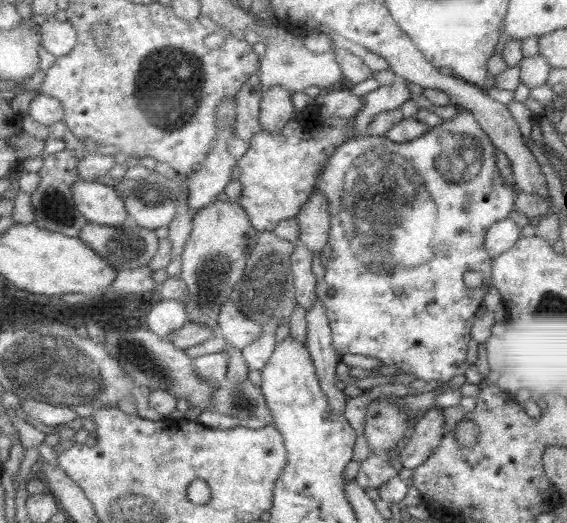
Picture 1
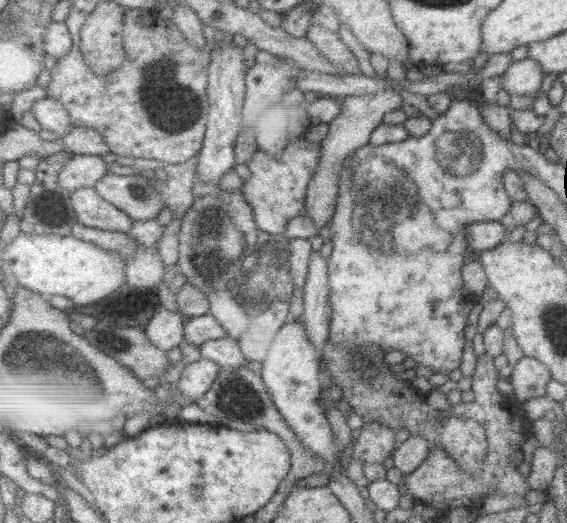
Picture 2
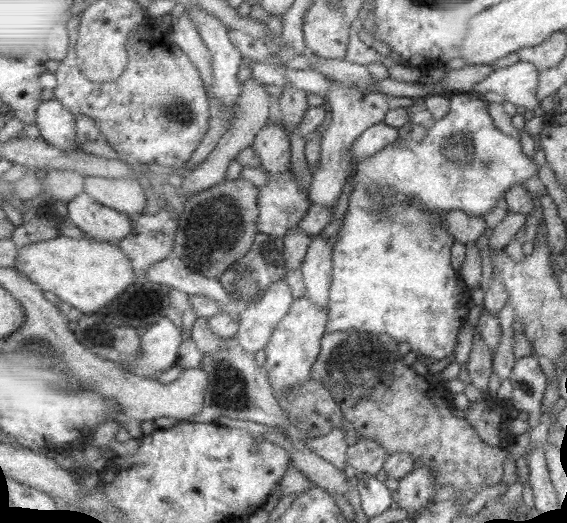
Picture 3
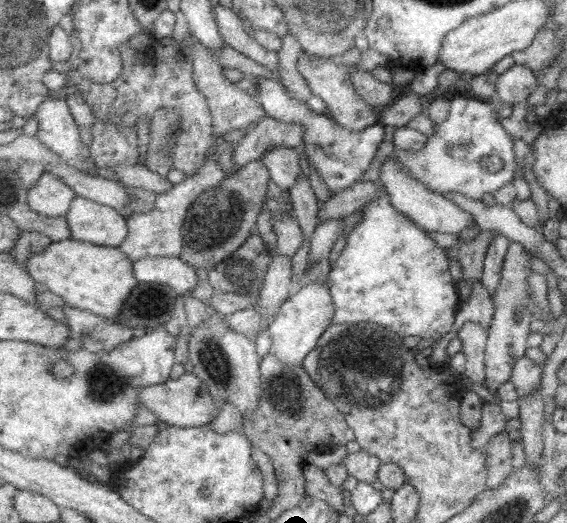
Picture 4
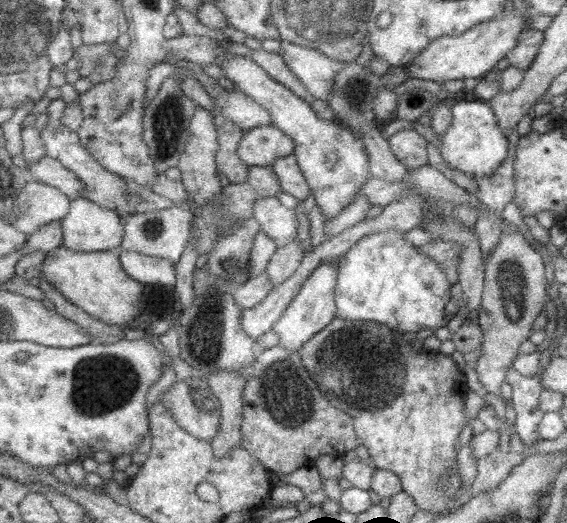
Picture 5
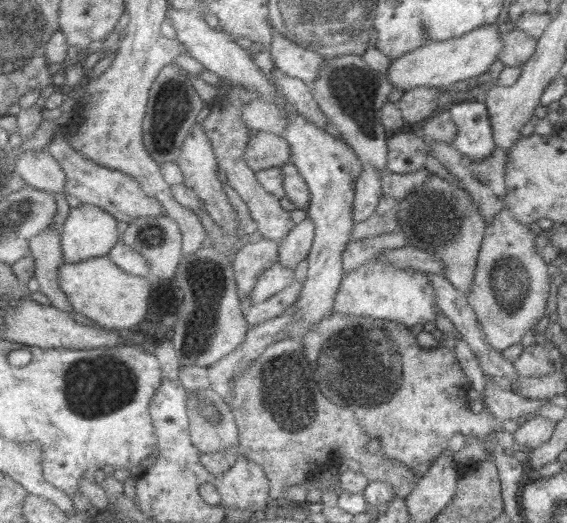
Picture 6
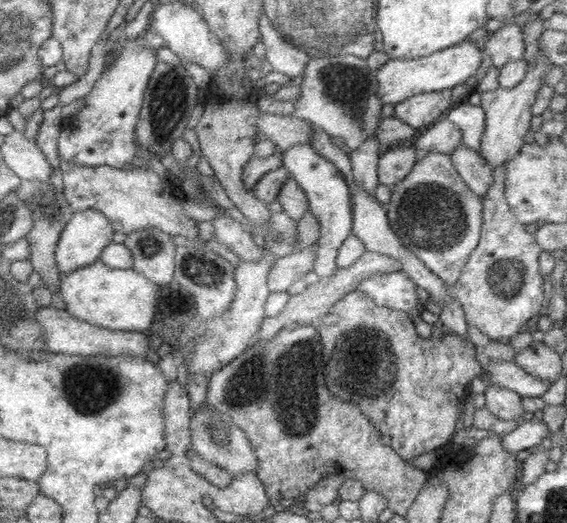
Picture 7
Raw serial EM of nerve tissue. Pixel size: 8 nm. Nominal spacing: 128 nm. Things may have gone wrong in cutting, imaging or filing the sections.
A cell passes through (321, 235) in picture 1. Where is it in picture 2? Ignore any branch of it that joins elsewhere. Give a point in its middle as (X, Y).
(359, 115)

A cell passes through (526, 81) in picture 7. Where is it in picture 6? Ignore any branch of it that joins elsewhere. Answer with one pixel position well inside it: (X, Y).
(509, 109)

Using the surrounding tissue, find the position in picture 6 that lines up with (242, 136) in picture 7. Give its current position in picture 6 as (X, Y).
(247, 129)

